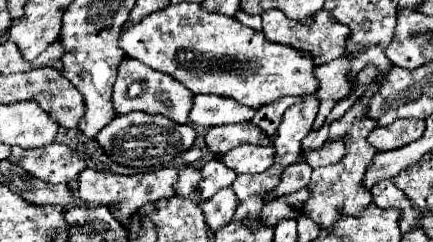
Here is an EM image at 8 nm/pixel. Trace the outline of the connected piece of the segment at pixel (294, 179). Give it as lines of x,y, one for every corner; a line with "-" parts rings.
304,155
300,161
296,161
296,165
288,165
288,169
284,169
284,177
280,179
280,185
276,189
272,189
272,193
264,195
264,201
274,201
276,197
284,197
288,193
296,193
302,187
308,185
310,181
310,173
312,167
304,161

